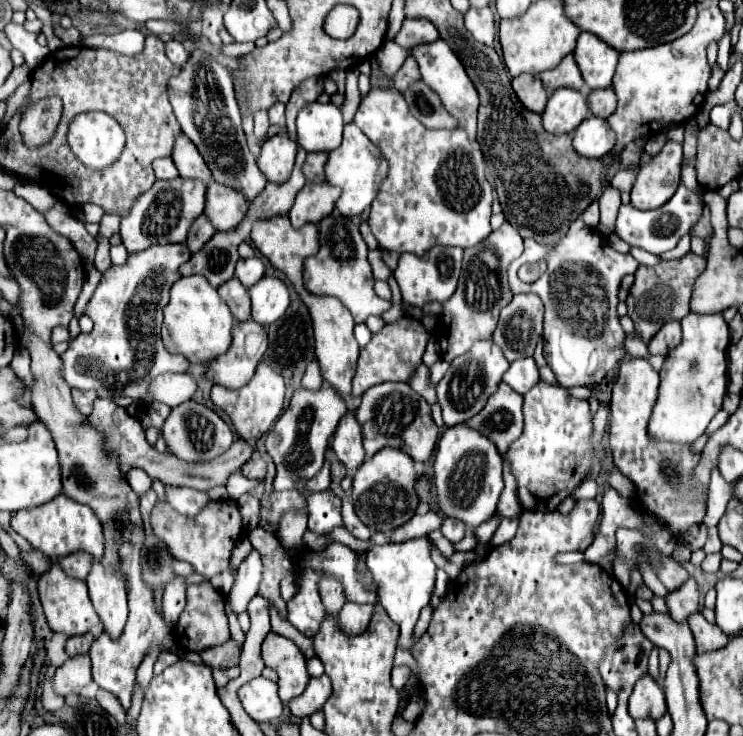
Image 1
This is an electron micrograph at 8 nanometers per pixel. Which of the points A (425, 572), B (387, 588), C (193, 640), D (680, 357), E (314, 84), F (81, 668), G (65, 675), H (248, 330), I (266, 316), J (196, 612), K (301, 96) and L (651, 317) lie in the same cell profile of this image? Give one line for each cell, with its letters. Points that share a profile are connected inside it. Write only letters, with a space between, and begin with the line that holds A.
A B
C J
D
E K
F G
H
I
L

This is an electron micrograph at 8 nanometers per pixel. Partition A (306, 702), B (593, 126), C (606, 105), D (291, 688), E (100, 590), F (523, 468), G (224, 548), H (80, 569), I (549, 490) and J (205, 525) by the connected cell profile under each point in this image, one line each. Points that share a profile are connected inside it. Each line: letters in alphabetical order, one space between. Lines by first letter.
A
B
C
D
E
F I
G J
H

